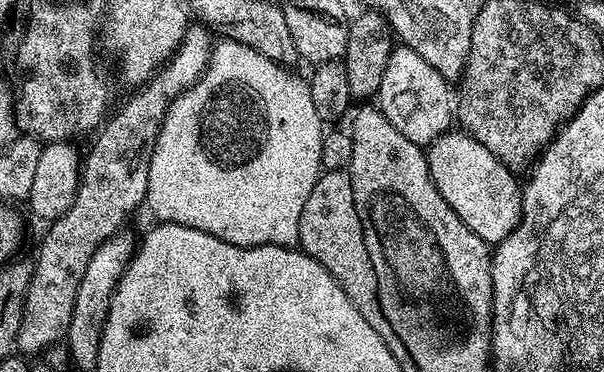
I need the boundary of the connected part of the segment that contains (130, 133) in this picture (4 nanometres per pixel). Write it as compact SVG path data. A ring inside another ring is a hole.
M196 22L188 27L172 59L136 92L95 133L96 141L82 162L80 186L70 210L47 225L48 233L40 244L36 265L31 265L31 276L25 290L21 326L18 328L16 348L21 353L43 353L67 337L70 314L74 310L74 294L78 282L86 274L86 266L94 250L103 240L125 227L124 219L145 203L148 195L150 158L160 133L160 123L173 98L184 92L199 78L212 57L213 33Z

